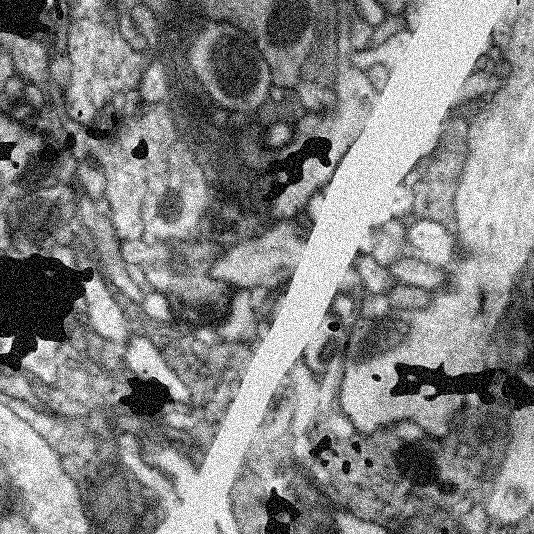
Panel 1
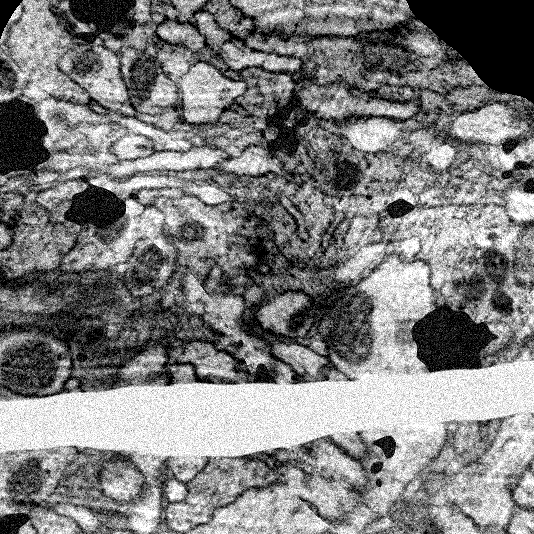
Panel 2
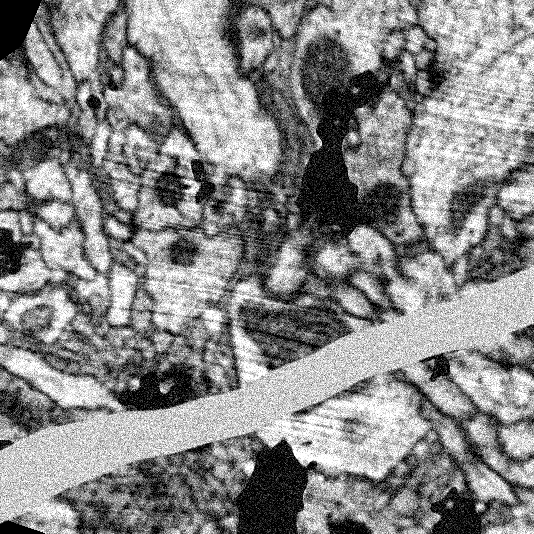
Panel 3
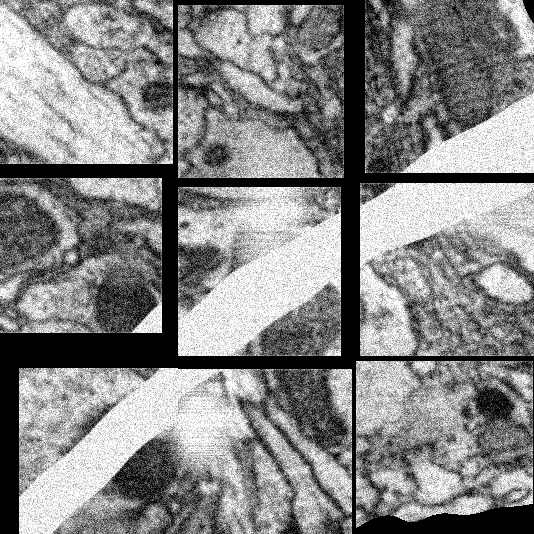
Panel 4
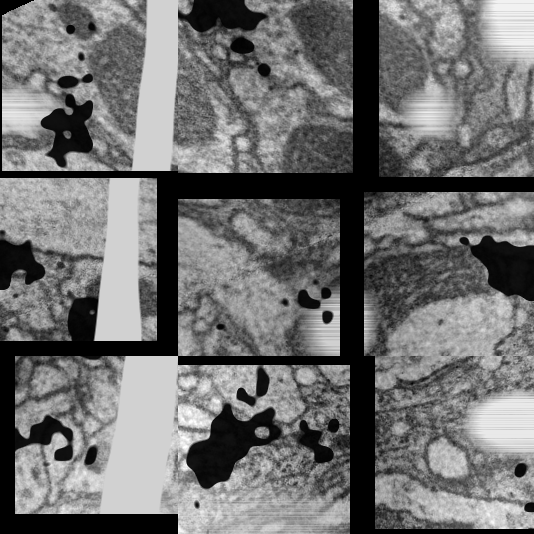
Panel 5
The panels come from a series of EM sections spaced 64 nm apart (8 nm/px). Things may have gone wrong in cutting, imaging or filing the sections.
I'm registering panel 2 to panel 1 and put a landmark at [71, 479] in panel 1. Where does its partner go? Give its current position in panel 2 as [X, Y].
[344, 36]

